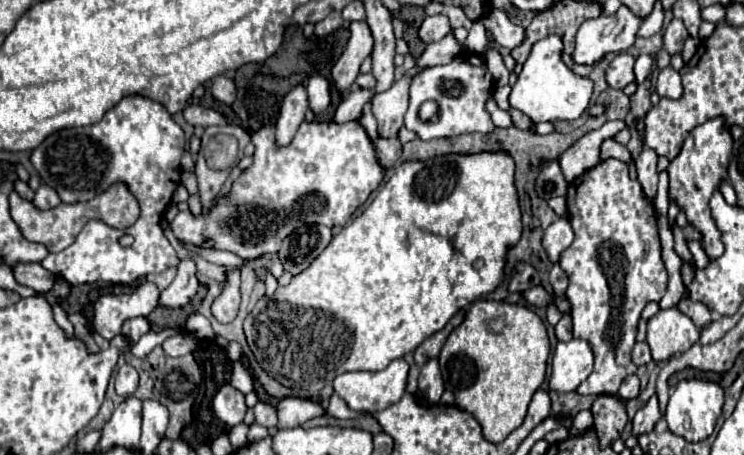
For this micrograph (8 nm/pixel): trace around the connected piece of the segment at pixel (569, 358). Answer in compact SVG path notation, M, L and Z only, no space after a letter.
M572 339L566 343L558 343L552 359L550 389L560 393L574 391L592 373L592 367L594 353L588 341Z

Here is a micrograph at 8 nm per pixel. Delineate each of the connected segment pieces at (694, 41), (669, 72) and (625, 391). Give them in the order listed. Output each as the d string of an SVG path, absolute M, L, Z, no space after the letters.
M688 36L684 43L684 49L682 51L682 58L685 63L687 63L696 53L698 47L702 43L699 37Z
M666 67L664 71L660 71L658 83L656 83L656 93L658 93L660 97L668 97L668 99L678 99L678 97L682 97L680 73L674 71L672 67Z
M630 375L630 377L626 377L626 379L622 381L622 387L620 387L618 395L620 395L622 399L630 401L630 399L636 399L636 397L638 397L638 389L640 389L638 377L636 377L636 375Z

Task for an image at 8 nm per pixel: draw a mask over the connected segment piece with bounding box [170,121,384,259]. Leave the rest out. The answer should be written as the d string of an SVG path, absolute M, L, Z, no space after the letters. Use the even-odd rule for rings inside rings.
M304 121L298 127L298 133L290 141L290 145L284 147L276 147L274 143L270 143L270 135L274 135L274 125L266 125L260 131L252 133L252 143L256 145L254 161L234 181L230 195L218 197L216 205L200 217L194 217L190 211L180 211L176 215L176 219L170 225L180 241L190 245L202 245L206 241L212 241L216 249L232 251L242 259L256 259L264 253L278 253L282 241L302 225L316 223L326 227L344 227L352 213L366 203L370 193L384 179L384 167L376 159L374 143L370 141L370 137L366 137L366 131L358 121ZM308 197L312 197L312 201L306 205ZM270 211L278 213L282 219L270 219Z

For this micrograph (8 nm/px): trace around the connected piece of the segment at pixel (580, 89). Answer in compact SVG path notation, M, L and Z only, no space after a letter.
M550 35L538 43L534 43L528 61L518 75L518 81L510 93L510 105L522 113L526 113L532 121L558 121L558 119L578 119L592 97L592 81L588 77L578 77L560 61L562 41L556 35Z

